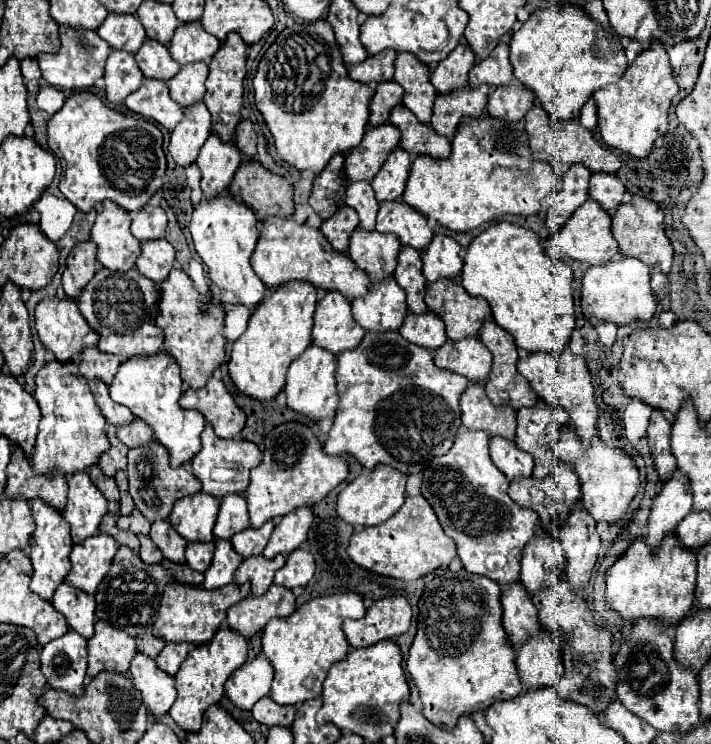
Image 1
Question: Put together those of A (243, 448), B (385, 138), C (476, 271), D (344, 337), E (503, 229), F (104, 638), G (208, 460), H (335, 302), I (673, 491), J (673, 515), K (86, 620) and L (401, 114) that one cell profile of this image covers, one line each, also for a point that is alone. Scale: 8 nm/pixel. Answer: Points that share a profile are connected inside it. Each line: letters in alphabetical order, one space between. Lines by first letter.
A G
B
C E
D H
F
I J
K
L

